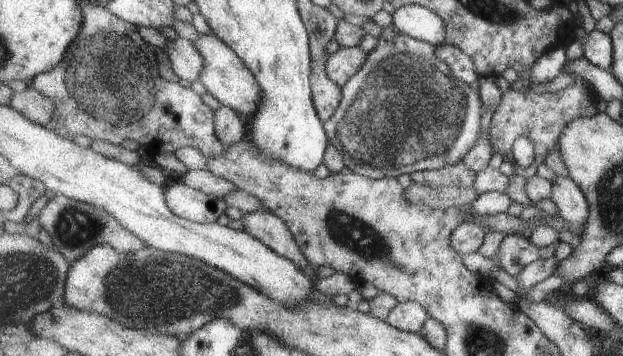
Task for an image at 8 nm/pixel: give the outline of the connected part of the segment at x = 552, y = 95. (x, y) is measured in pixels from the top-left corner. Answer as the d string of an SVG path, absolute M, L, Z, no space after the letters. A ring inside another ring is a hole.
M575 77L576 82L570 87L564 88L559 92L519 92L509 89L503 96L501 96L501 102L499 102L499 108L493 112L491 116L491 128L490 128L490 139L492 142L492 148L495 152L500 153L503 156L503 160L511 163L515 168L515 173L524 177L534 177L537 174L537 168L539 164L545 163L545 160L549 153L557 150L558 142L561 133L564 128L575 119L579 117L592 117L599 112L597 102L598 97L594 92L593 88L584 78ZM521 136L529 138L535 145L535 160L533 164L530 164L527 168L519 166L515 157L513 156L514 142Z

